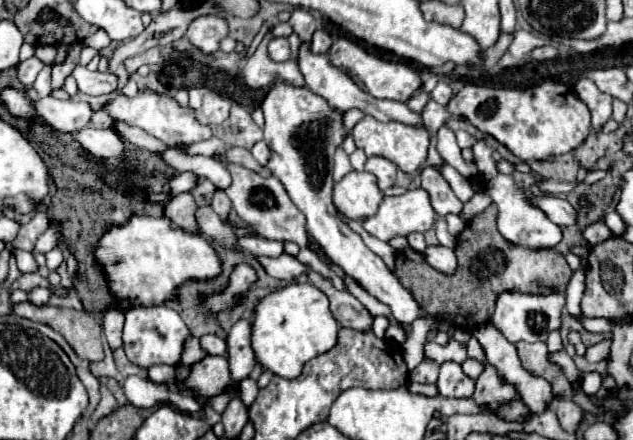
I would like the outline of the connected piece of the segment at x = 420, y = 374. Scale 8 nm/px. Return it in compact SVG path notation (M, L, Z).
M421 361L413 371L411 371L411 381L417 383L435 383L439 375L439 365L433 361Z

